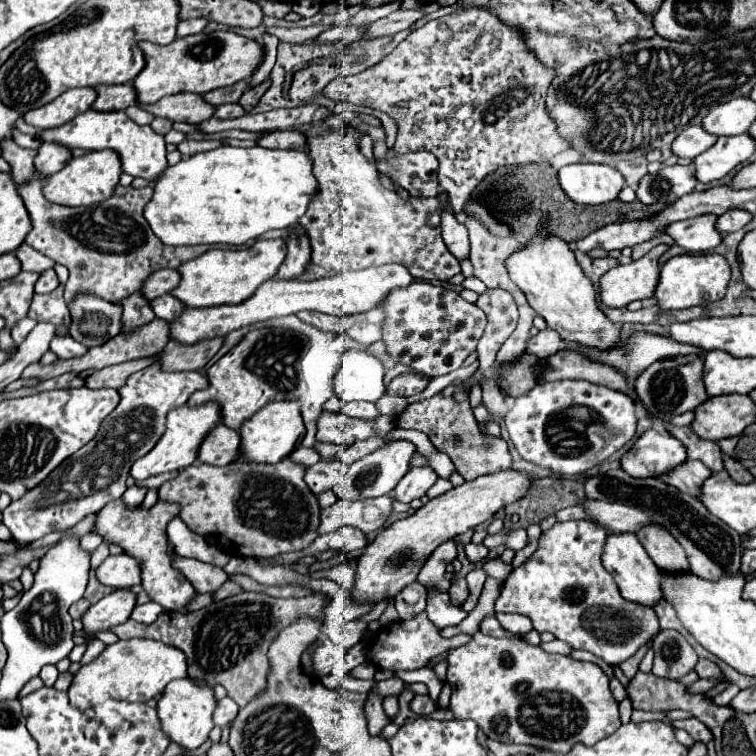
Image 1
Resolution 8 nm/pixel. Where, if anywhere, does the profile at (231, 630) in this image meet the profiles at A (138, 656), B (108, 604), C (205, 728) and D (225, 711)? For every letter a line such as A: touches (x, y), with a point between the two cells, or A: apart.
A: touches (166, 644)
B: touches (120, 624)
C: touches (201, 679)
D: touches (233, 700)

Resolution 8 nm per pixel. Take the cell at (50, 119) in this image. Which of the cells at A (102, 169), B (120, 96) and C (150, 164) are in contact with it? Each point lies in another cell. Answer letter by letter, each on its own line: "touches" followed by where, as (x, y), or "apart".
A: apart
B: touches (95, 98)
C: touches (67, 122)

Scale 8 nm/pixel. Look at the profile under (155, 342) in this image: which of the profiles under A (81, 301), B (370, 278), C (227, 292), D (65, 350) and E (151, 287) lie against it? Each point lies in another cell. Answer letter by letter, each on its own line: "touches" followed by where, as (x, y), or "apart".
A: touches (106, 341)
B: touches (169, 330)
C: apart
D: touches (74, 357)
E: apart

